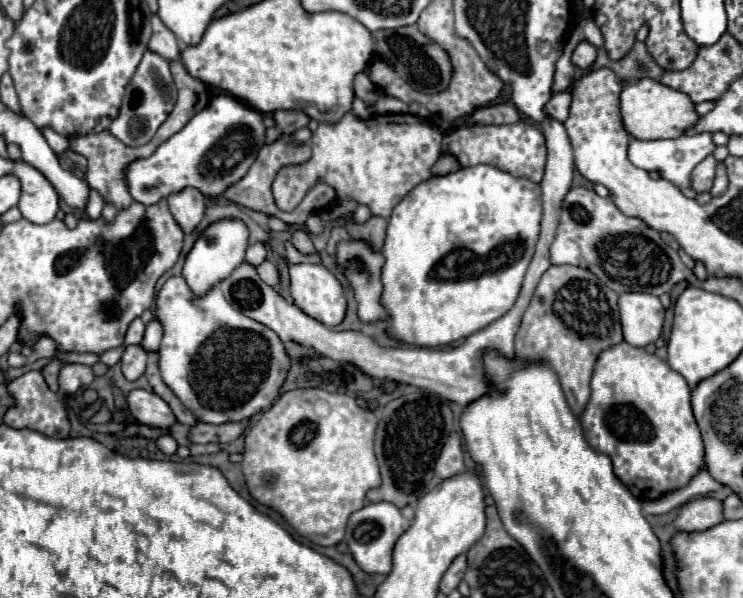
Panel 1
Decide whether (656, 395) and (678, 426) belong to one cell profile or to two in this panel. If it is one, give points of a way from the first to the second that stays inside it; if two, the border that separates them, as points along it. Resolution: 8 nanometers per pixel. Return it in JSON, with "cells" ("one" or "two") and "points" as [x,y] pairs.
{"cells":"one","points":[[669,409]]}

